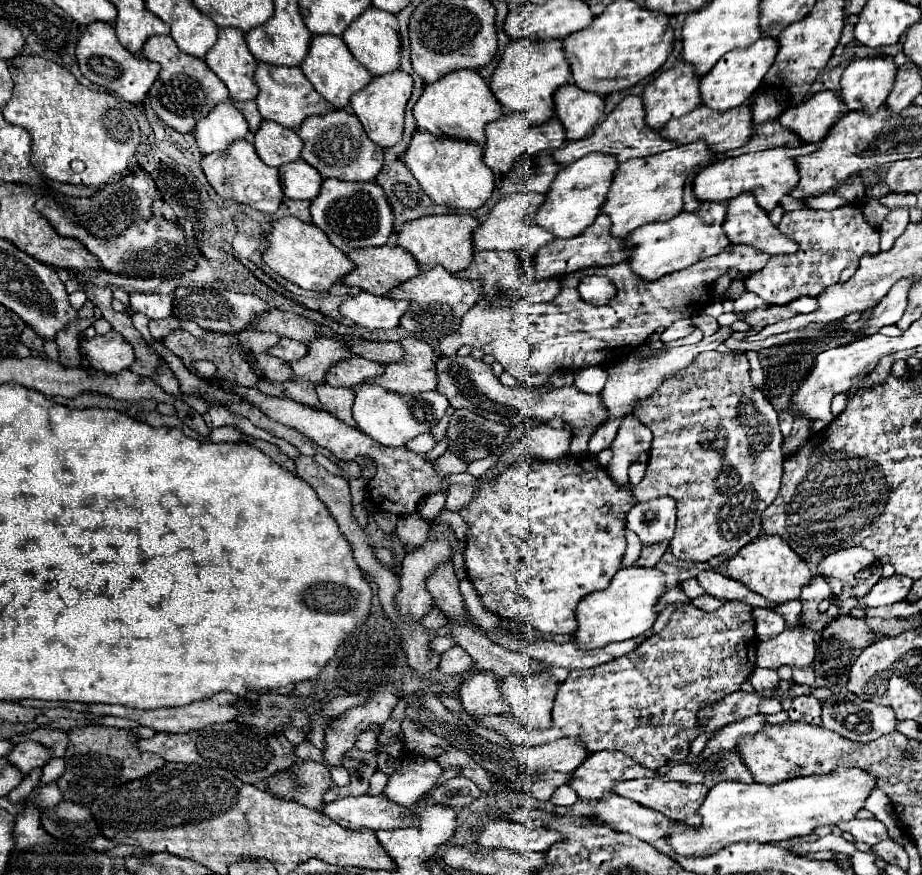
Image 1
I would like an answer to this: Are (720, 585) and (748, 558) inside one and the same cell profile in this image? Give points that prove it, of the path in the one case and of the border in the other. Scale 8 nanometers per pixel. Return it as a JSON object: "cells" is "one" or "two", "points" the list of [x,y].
{"cells":"two","points":[[726,573],[731,579],[736,579],[736,582],[742,583],[756,594],[771,600],[775,605]]}

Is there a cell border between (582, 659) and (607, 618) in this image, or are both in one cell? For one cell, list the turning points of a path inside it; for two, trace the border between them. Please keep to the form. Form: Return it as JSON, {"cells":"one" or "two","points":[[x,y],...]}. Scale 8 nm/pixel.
{"cells":"two","points":[[574,641],[578,650],[595,650],[610,646],[612,642],[623,642],[627,639],[638,637],[652,629]]}

